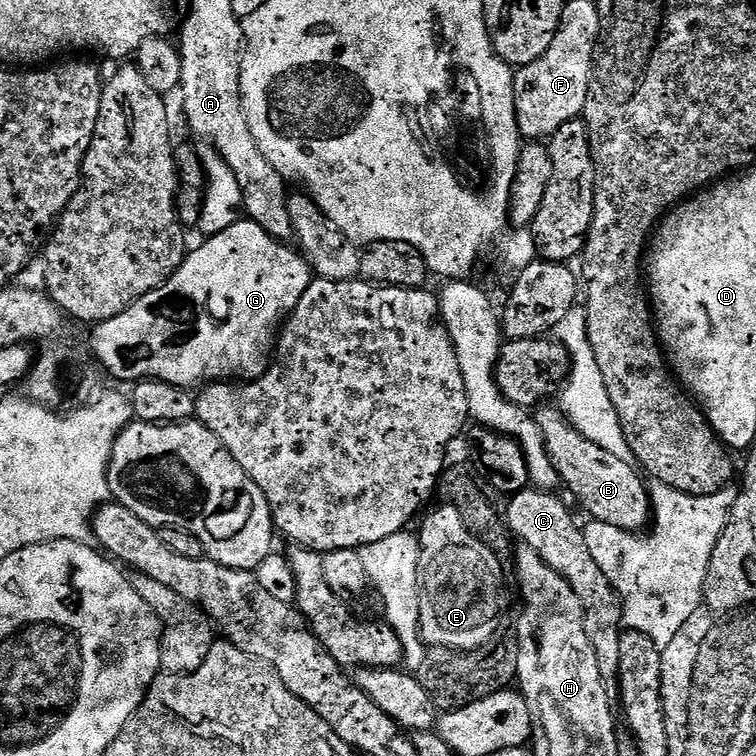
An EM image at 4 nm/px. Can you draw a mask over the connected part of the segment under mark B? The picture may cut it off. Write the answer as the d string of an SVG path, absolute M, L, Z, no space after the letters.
M559 407L543 408L539 409L541 412L537 411L535 413L535 418L542 430L542 438L546 442L546 450L554 462L554 470L560 475L560 484L563 487L568 487L576 495L577 502L592 515L591 519L593 521L609 524L610 526L618 526L627 532L640 532L647 529L654 513L649 485L647 483L644 485L645 477L629 461L617 458L615 454L602 450L602 446L594 446L594 442L587 440L573 426Z

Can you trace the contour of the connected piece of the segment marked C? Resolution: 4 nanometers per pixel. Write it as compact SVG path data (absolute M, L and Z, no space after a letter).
M535 486L511 493L508 504L508 528L527 547L534 549L563 580L572 587L574 594L582 602L585 613L593 621L597 620L604 629L595 637L596 657L600 663L600 673L606 678L617 675L620 666L620 639L622 637L622 605L620 597L612 588L612 583L602 574L602 566L594 562L590 546L586 546L584 528L576 525L572 512L551 491L541 490Z

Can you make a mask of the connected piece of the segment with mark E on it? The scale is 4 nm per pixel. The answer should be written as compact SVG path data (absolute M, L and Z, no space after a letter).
M444 502L441 508L436 508L424 520L424 525L418 531L418 539L420 541L420 565L418 566L418 588L420 590L420 601L418 602L418 610L420 611L420 631L419 635L424 636L425 645L434 648L482 648L489 642L488 639L495 634L500 628L500 619L504 616L504 568L500 565L500 560L483 544L481 537L477 533L471 532L465 522L463 515L459 510L451 504Z

